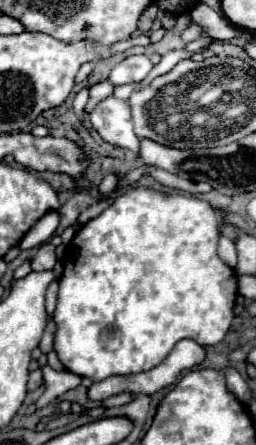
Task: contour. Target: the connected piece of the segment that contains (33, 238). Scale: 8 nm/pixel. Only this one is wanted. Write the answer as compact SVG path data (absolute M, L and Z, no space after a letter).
M48 211L48 213L24 235L24 239L22 239L22 243L20 243L20 249L32 249L32 247L36 247L36 245L42 245L42 243L50 241L52 235L56 233L58 225L60 225L58 213L56 213L56 211Z

